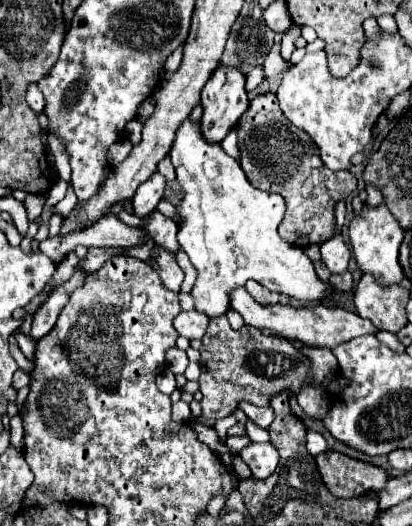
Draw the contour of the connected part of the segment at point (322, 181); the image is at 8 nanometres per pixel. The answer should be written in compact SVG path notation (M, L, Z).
M258 94L248 110L236 124L238 148L242 152L240 166L246 172L252 186L282 194L286 200L286 216L278 226L280 236L296 246L312 246L326 242L334 234L334 208L340 200L346 200L358 188L358 180L352 172L334 172L320 160L320 150L312 138L278 112L276 94Z

